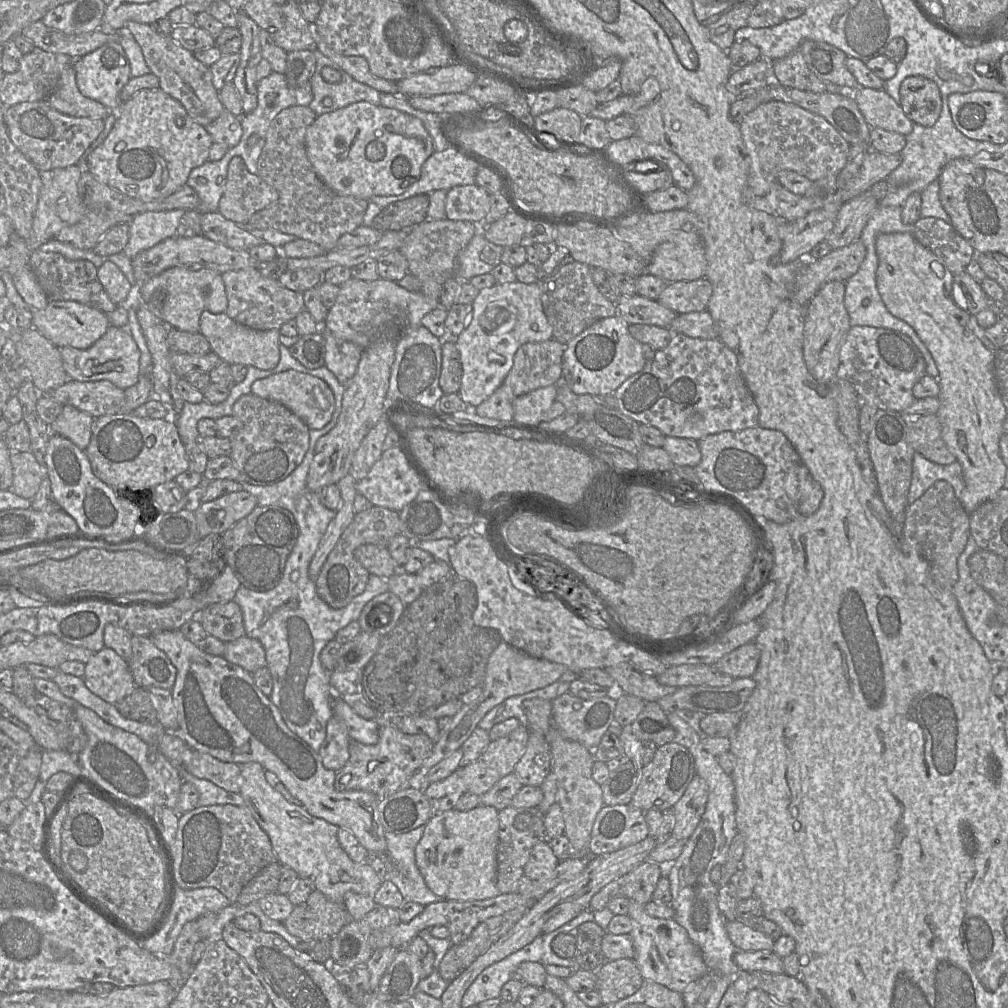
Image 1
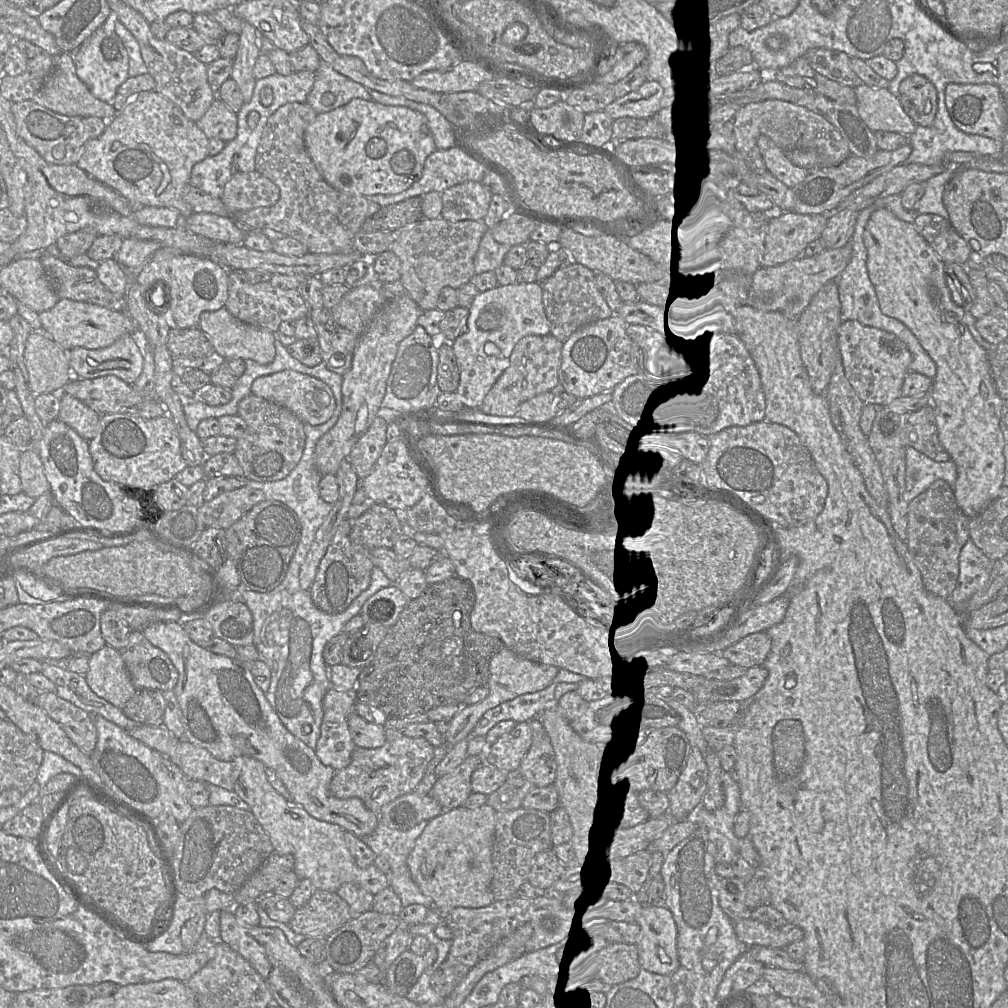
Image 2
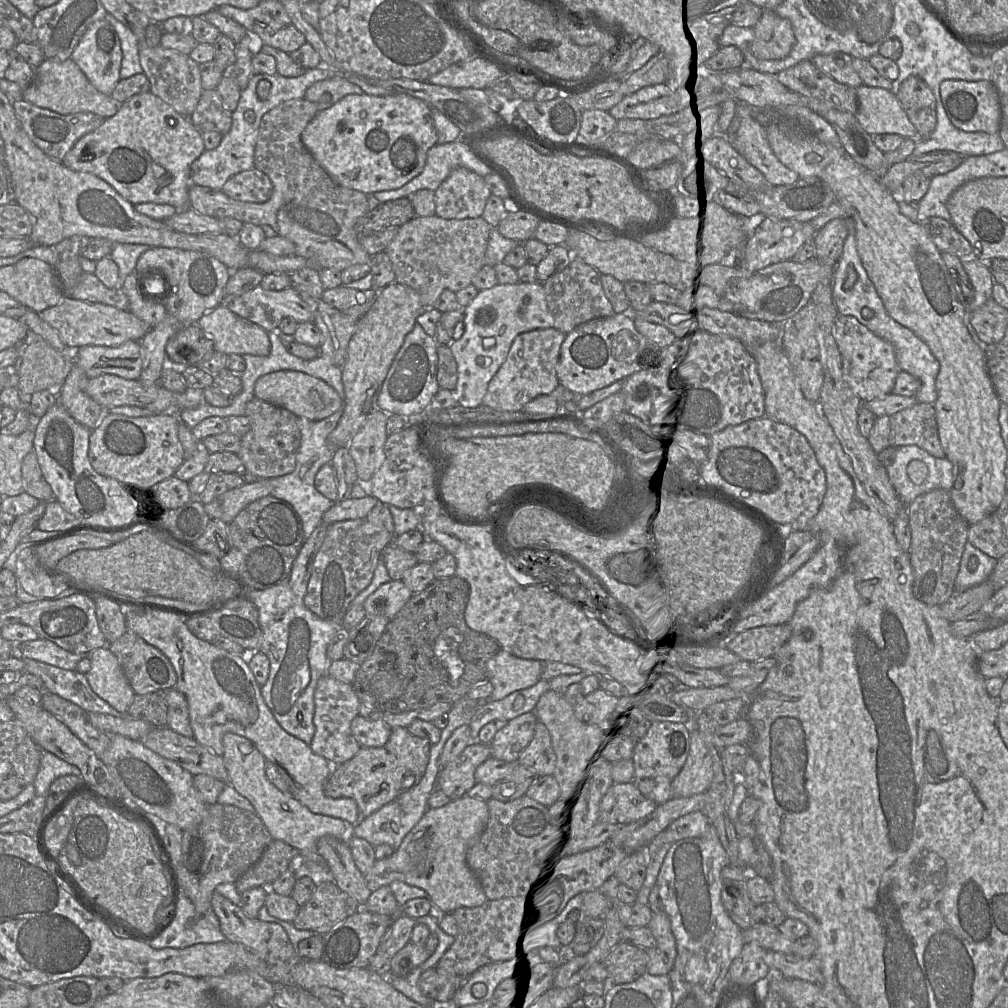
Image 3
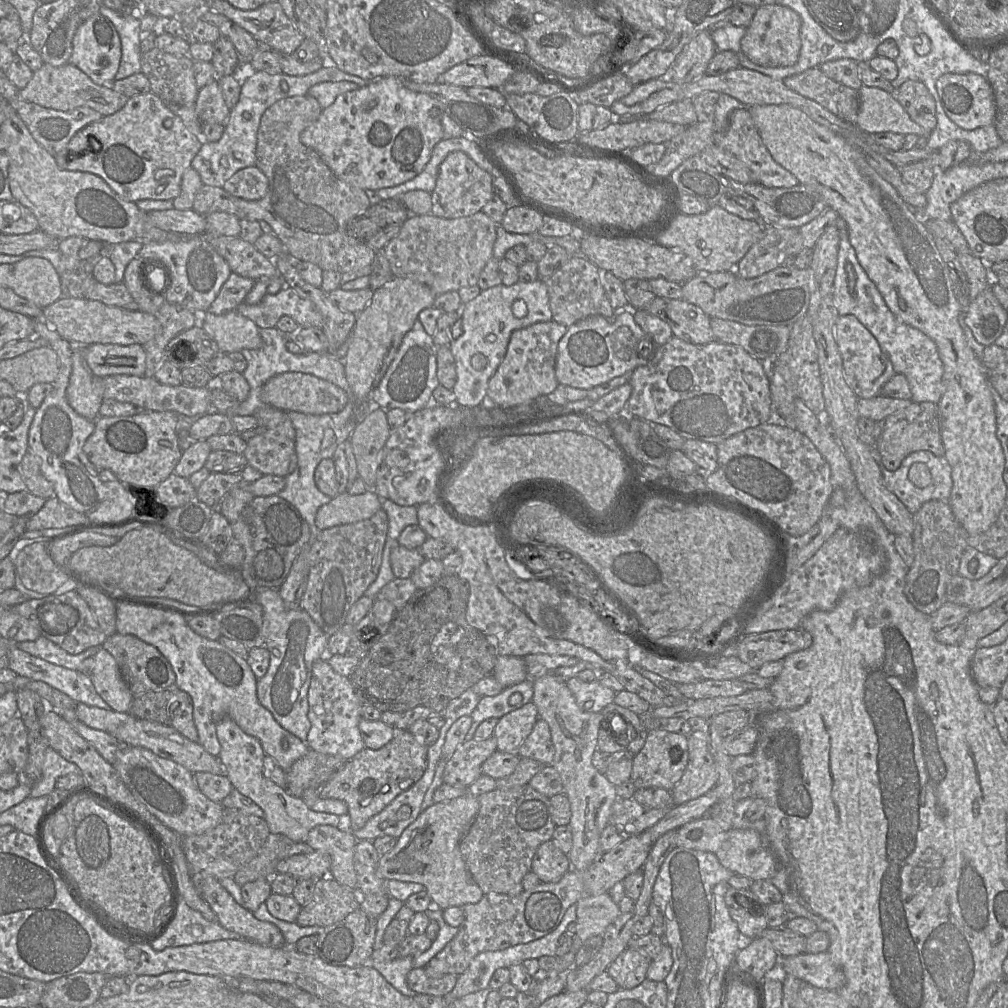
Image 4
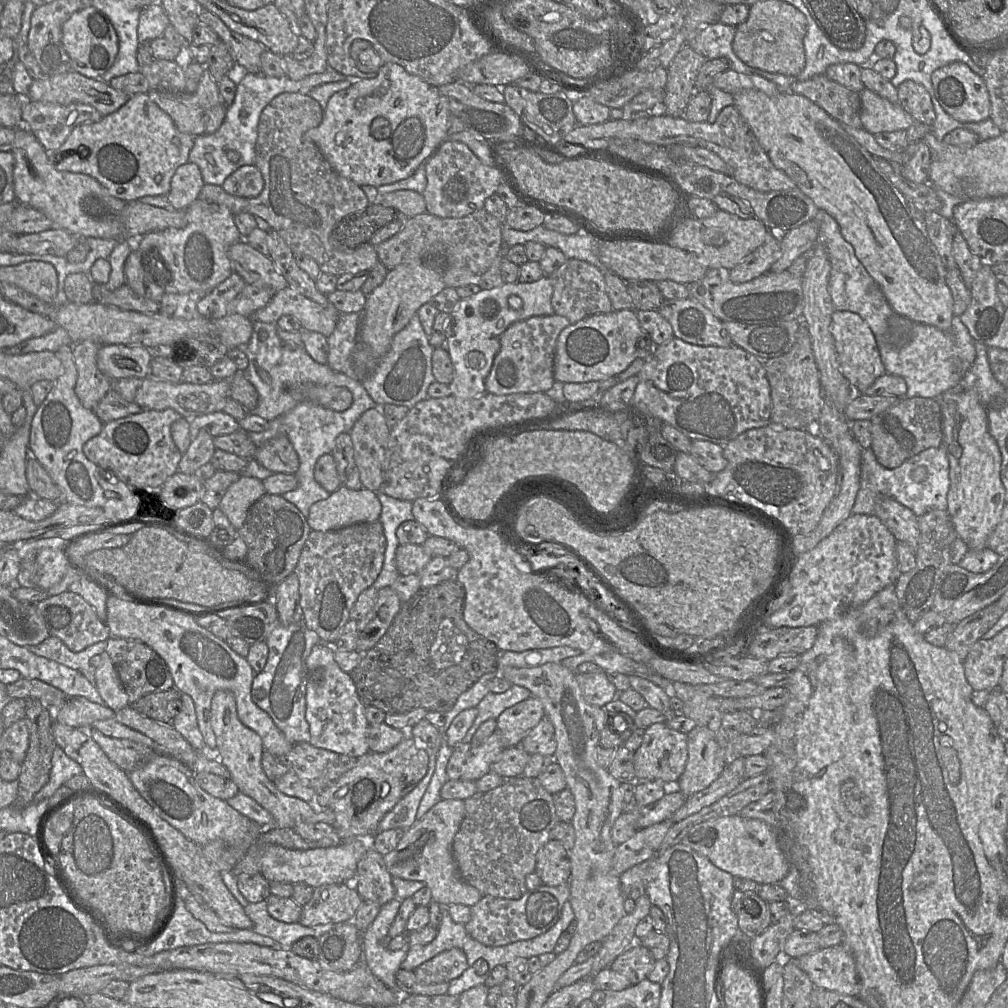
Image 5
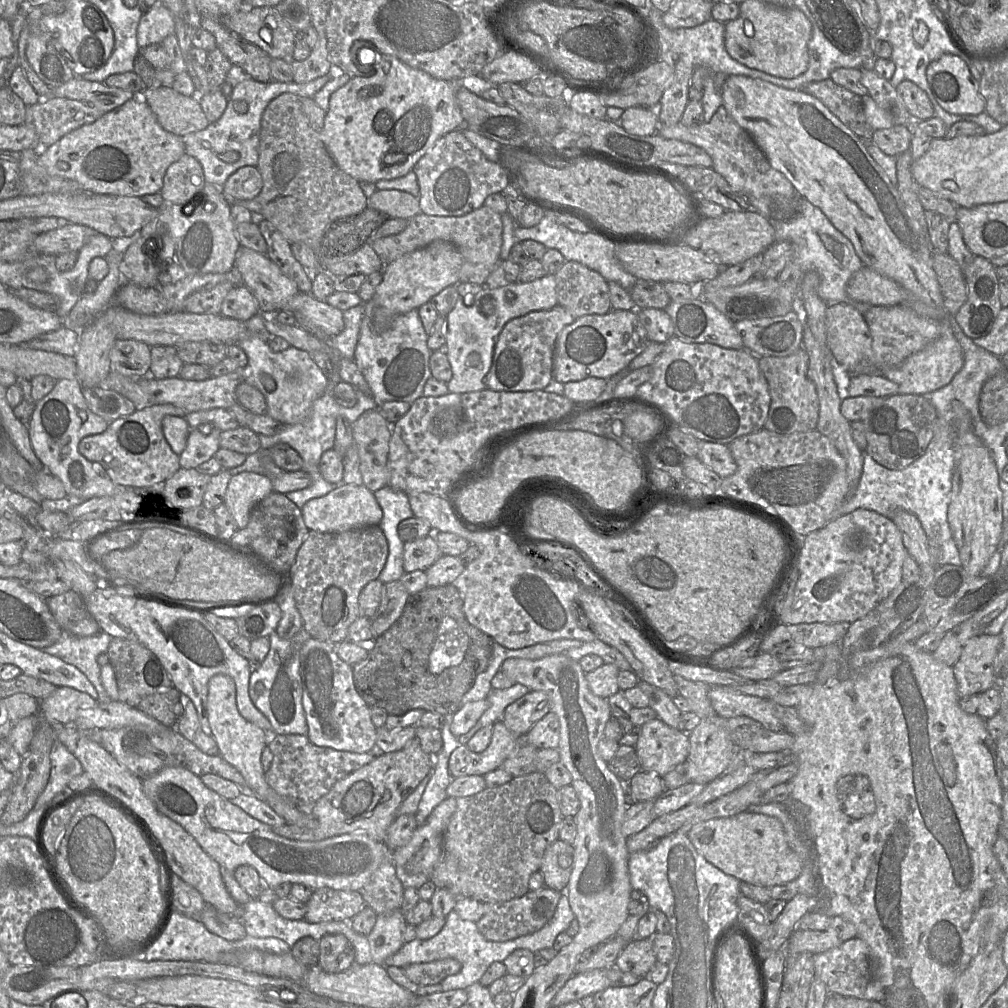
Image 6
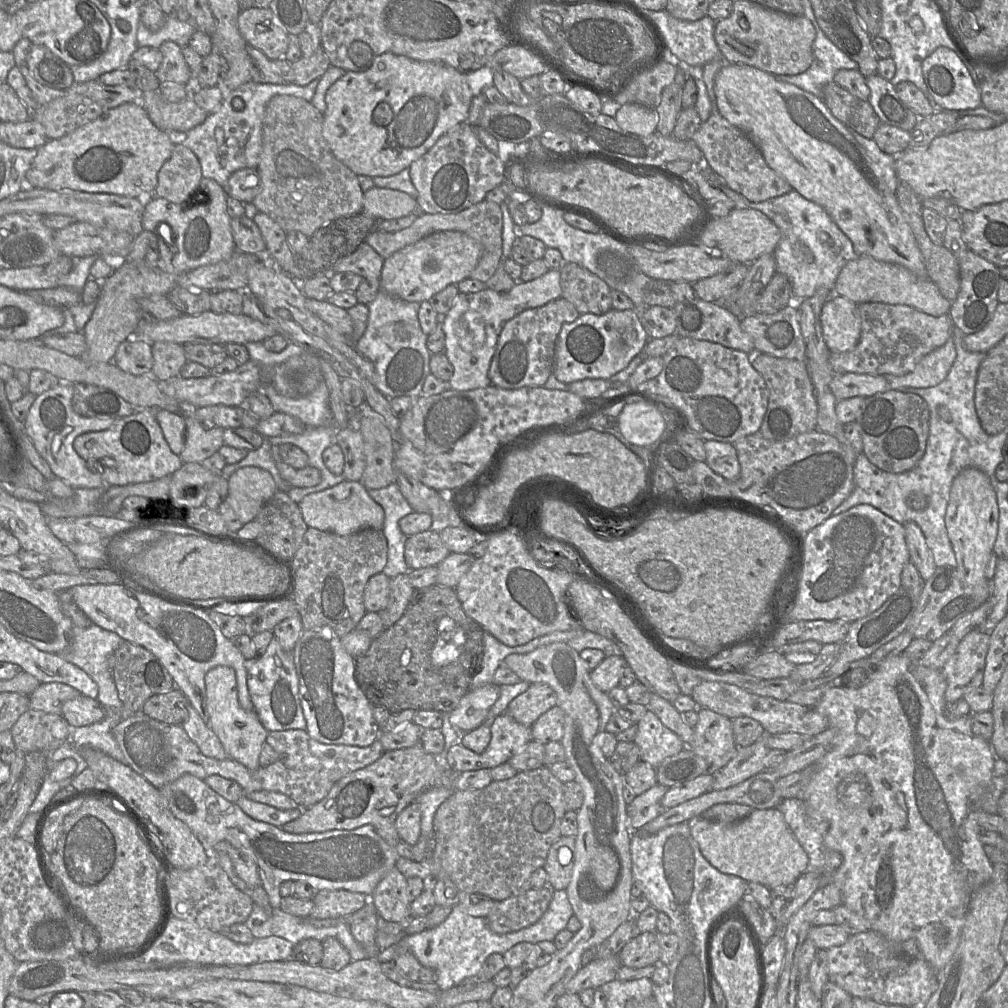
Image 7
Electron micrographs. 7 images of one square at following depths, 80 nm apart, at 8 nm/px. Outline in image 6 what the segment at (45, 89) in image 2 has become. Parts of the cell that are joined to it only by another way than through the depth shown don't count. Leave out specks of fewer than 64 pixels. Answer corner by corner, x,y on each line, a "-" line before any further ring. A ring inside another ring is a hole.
74,76
61,86
52,88
52,96
86,102
102,113
107,113
136,97
136,94
107,86
104,82
89,81

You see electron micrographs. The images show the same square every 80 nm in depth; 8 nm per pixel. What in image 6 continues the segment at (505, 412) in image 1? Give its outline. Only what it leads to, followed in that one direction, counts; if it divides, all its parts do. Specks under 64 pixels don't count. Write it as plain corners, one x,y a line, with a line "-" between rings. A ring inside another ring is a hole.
562,306
533,311
507,322
500,332
493,353
486,388
498,392
543,390
552,379
554,349
558,334
575,318

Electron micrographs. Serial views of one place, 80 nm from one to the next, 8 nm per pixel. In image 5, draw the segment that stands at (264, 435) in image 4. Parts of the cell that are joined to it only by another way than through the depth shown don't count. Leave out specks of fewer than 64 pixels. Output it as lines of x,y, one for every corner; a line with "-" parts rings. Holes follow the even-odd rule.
285,435
276,436
257,448
254,459
273,473
295,474
299,457

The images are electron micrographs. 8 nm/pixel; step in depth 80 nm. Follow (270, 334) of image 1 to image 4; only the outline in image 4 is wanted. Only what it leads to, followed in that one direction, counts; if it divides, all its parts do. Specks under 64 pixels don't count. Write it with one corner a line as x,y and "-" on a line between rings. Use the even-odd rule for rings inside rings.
236,310
222,315
207,311
200,315
198,324
217,343
221,353
260,349
263,346
260,328

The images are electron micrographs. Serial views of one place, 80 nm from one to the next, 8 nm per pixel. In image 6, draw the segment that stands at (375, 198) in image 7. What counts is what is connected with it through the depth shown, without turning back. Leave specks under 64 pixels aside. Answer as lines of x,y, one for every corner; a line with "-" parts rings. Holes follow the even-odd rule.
376,190
367,207
384,212
389,218
411,219
421,213
419,198
401,190

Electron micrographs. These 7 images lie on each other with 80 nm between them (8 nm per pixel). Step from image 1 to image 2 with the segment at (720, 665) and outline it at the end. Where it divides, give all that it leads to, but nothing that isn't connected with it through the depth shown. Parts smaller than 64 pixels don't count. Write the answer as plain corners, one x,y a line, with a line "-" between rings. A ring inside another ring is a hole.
765,631
750,634
723,651
723,657
744,668
761,666
771,650
771,639

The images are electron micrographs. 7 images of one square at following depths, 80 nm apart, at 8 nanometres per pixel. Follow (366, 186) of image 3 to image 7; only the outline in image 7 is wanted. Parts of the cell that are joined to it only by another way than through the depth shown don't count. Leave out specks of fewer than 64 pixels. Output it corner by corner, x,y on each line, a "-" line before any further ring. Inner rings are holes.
383,53
374,58
366,71
346,71
330,86
326,93
323,137
334,156
356,175
392,176
409,168
441,136
465,122
473,97
466,73
439,62
418,61
406,56

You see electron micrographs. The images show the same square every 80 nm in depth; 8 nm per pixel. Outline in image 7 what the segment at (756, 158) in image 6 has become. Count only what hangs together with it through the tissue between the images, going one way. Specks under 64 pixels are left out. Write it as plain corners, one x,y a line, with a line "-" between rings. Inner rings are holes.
719,112
711,114
706,122
701,123
691,141
702,151
710,168
725,179
727,186
751,202
763,202
782,196
793,189
767,165
753,142

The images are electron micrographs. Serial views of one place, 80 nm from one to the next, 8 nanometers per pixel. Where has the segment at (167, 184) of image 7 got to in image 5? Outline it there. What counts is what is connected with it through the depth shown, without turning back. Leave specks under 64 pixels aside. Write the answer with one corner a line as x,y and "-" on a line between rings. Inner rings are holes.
190,161
179,166
172,179
170,190
166,195
172,209
184,211
198,199
205,185
199,167

